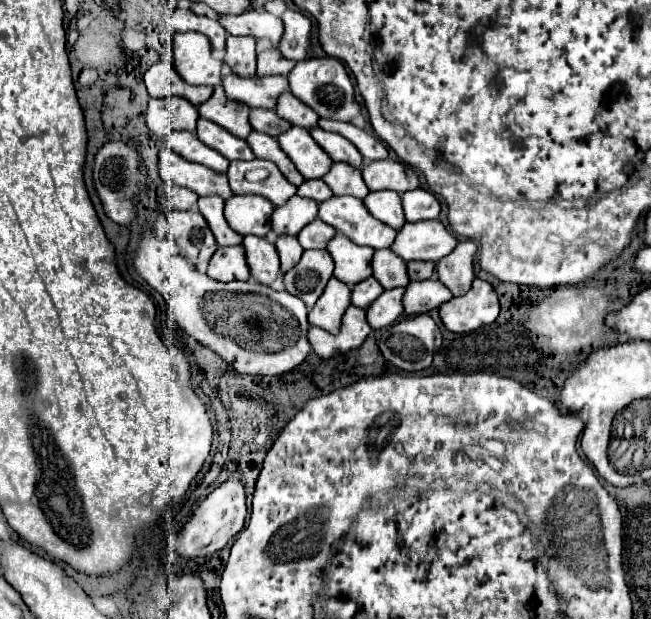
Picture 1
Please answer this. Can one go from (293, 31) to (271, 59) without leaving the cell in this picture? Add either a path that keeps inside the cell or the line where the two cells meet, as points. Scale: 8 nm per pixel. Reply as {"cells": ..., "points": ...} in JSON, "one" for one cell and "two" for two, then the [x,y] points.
{"cells":"two","points":[[277,47],[277,49],[282,53],[282,56],[284,58],[289,58],[291,61],[296,61],[297,63]]}

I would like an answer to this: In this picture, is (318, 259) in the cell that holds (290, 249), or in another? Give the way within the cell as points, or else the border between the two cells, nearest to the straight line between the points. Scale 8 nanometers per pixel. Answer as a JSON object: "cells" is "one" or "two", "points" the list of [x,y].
{"cells":"two","points":[[283,274],[298,265],[305,249]]}

